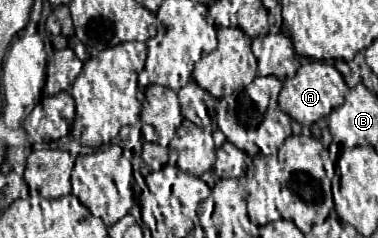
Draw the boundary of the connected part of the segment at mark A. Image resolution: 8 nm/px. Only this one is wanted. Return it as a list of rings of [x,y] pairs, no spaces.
[[[311,60],[307,64],[303,64],[293,78],[287,78],[283,82],[283,88],[279,94],[279,108],[283,112],[287,112],[293,120],[297,120],[299,124],[313,124],[319,118],[329,115],[339,104],[343,104],[347,90],[349,88],[347,88],[341,72],[335,66],[331,66],[327,62]]]

